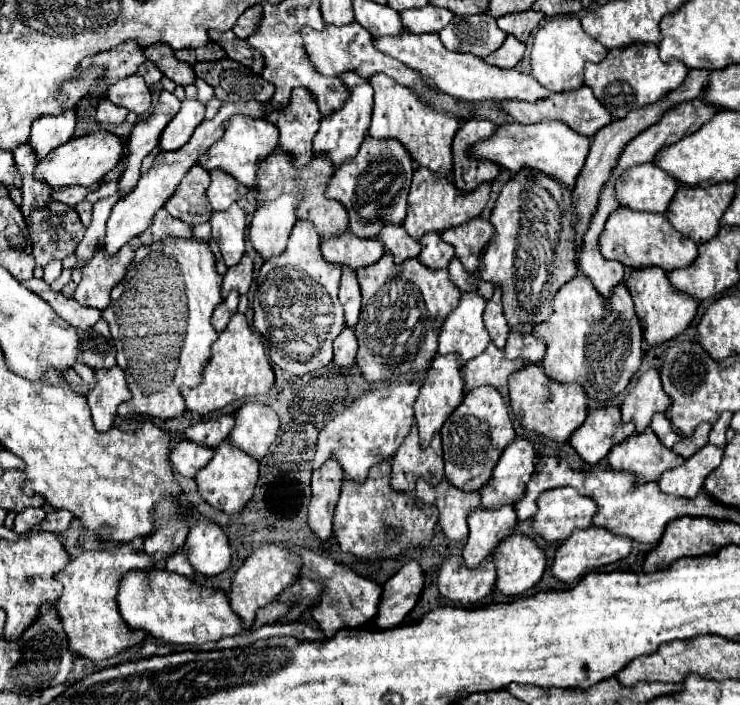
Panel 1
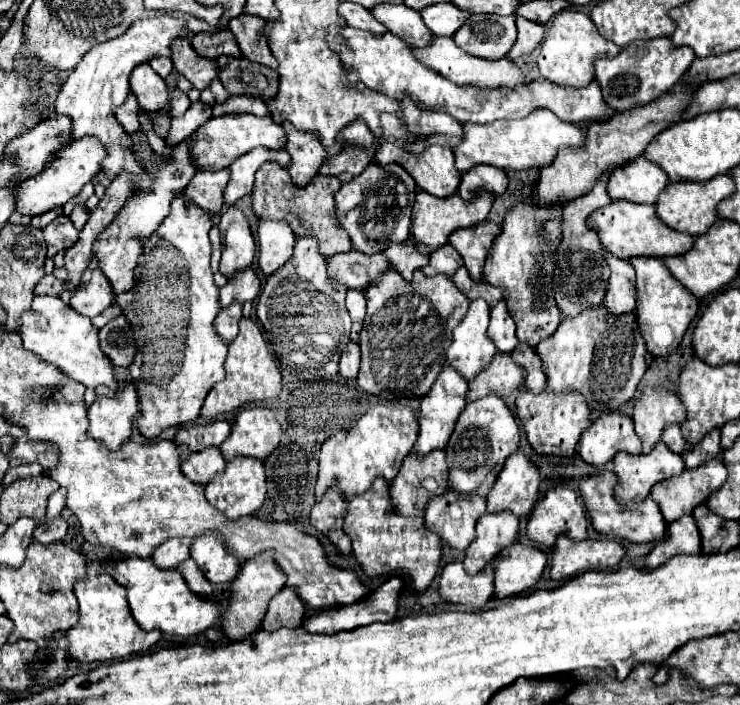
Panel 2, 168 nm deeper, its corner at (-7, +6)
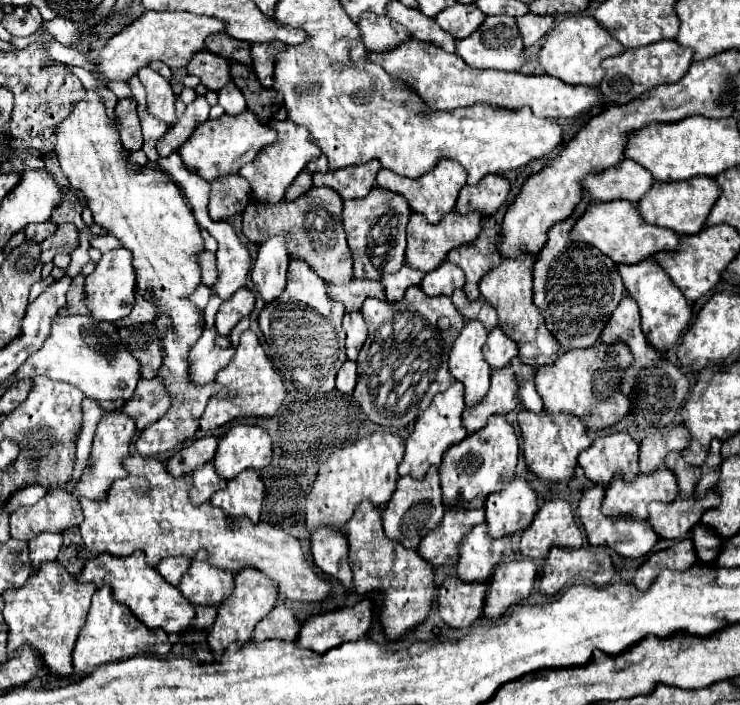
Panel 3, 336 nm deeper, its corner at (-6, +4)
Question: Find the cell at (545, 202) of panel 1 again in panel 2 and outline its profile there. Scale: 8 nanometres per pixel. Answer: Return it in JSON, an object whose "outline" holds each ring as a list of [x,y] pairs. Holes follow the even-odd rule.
{"outline":[[[533,197],[517,201],[505,215],[503,231],[493,241],[483,267],[483,279],[503,291],[509,313],[517,325],[517,339],[537,347],[543,337],[549,337],[561,323],[559,307],[555,305],[553,281],[553,255],[555,247],[561,245],[561,223],[563,203],[537,205]]]}

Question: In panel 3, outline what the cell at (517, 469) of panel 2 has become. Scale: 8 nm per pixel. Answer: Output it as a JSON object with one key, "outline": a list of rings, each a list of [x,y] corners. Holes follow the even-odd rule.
{"outline":[[[516,477],[500,493],[490,495],[484,509],[488,533],[498,539],[530,527],[538,511],[538,497],[526,479]]]}

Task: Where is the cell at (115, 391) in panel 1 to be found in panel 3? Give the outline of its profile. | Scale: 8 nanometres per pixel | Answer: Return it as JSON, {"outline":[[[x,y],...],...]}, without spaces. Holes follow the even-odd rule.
{"outline":[[[110,411],[102,417],[102,421],[98,423],[98,429],[94,433],[94,443],[92,443],[92,451],[90,451],[90,457],[88,457],[88,463],[86,463],[86,469],[82,471],[72,495],[76,499],[104,499],[106,497],[106,491],[110,489],[110,485],[120,479],[120,477],[126,477],[128,471],[124,469],[124,459],[130,455],[130,441],[136,433],[136,427],[134,427],[134,421],[128,417],[128,415],[120,415],[116,411]]]}

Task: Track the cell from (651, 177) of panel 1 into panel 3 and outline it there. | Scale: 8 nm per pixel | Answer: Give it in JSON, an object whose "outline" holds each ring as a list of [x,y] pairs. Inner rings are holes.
{"outline":[[[624,159],[616,167],[588,175],[586,179],[582,179],[582,187],[596,201],[626,199],[630,203],[638,203],[652,187],[652,181],[654,179],[650,171],[640,167],[632,159]]]}

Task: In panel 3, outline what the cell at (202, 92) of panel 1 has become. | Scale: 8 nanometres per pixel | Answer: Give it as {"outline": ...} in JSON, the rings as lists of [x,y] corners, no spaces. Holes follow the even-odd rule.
{"outline":[[[228,83],[222,91],[218,91],[218,97],[220,97],[218,103],[224,107],[226,115],[238,115],[246,111],[246,101],[238,91],[238,87],[234,87],[234,83]]]}

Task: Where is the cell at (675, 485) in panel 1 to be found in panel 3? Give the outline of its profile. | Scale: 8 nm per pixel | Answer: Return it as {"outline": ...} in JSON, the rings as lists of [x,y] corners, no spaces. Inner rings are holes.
{"outline":[[[708,491],[704,499],[696,501],[694,497],[690,499],[676,499],[672,505],[662,505],[658,501],[648,505],[648,523],[656,531],[658,537],[662,539],[684,539],[694,525],[700,523],[700,517],[704,511],[710,507],[718,507],[720,499],[716,491]]]}

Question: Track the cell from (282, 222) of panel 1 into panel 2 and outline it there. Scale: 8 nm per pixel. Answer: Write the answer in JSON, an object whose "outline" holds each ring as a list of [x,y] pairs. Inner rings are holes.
{"outline":[[[259,221],[259,267],[265,275],[289,261],[295,247],[295,233],[287,221]]]}

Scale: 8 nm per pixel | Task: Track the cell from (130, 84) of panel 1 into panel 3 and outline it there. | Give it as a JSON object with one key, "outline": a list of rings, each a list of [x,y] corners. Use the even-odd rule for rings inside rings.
{"outline":[[[142,67],[142,71],[138,71],[138,77],[146,89],[148,113],[168,125],[174,125],[176,123],[176,113],[174,113],[176,97],[172,93],[170,83],[164,77],[160,77],[156,71],[152,71],[150,67]]]}

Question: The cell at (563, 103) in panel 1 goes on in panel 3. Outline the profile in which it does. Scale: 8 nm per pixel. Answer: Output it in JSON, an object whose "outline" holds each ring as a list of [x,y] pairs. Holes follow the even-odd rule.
{"outline":[[[410,39],[388,53],[370,53],[370,59],[382,65],[390,75],[408,83],[432,110],[450,110],[468,107],[474,103],[492,103],[498,107],[520,109],[530,107],[536,117],[574,117],[596,105],[598,95],[592,87],[568,85],[550,75],[522,75],[518,71],[474,69],[458,55],[446,53],[430,43]]]}

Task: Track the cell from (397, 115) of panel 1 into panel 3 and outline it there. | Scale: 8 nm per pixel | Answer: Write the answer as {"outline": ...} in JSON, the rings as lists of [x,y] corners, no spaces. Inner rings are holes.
{"outline":[[[442,159],[428,175],[420,177],[420,179],[408,179],[408,177],[400,177],[388,169],[382,169],[378,173],[378,179],[376,179],[376,185],[380,189],[388,189],[392,193],[398,193],[402,195],[404,199],[408,199],[408,207],[412,213],[420,213],[428,219],[428,223],[436,225],[440,223],[440,219],[450,213],[456,205],[456,199],[458,199],[458,193],[460,189],[466,185],[466,171],[462,165],[450,161],[450,159]]]}

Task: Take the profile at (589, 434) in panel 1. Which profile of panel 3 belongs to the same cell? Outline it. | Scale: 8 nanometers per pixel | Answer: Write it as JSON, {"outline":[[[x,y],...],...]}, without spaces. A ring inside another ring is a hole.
{"outline":[[[612,431],[594,439],[578,463],[592,483],[608,487],[614,477],[632,481],[638,475],[638,445],[628,433]]]}

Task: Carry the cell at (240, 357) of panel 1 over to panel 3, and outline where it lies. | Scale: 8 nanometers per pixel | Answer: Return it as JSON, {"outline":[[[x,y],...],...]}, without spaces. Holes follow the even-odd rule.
{"outline":[[[250,329],[242,333],[236,355],[222,371],[218,371],[214,381],[218,381],[222,387],[226,387],[226,391],[208,403],[208,407],[200,419],[202,431],[216,429],[220,425],[226,425],[232,419],[238,419],[238,417],[274,417],[286,397],[284,381],[274,371],[258,337]]]}

